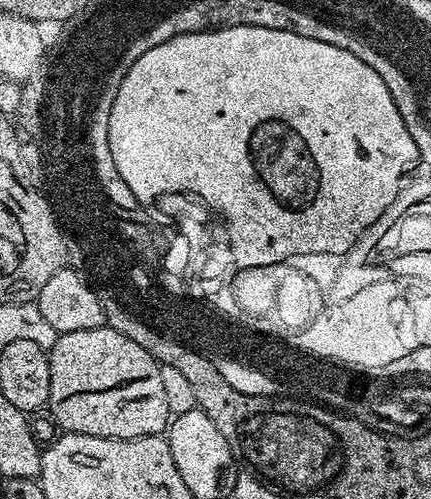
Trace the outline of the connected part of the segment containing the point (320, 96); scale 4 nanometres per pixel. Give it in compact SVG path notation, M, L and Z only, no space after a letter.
M240 25L235 28L215 28L213 31L186 33L176 42L176 46L163 46L161 50L156 50L151 56L144 57L144 62L135 62L126 74L120 88L116 92L115 101L112 104L111 117L108 119L108 143L111 147L112 159L116 164L116 170L120 170L120 178L124 178L124 182L128 184L128 190L132 190L135 194L157 194L163 188L175 188L176 186L188 186L196 194L208 194L211 202L216 202L218 208L227 211L227 215L232 216L232 231L234 236L238 235L238 240L244 244L244 248L282 248L282 256L290 256L290 248L338 248L341 253L350 244L351 239L364 234L368 226L372 226L372 220L378 216L380 206L384 202L388 202L388 194L394 192L394 183L396 177L402 174L402 160L408 160L410 154L410 136L402 136L400 124L398 120L394 120L392 112L386 112L382 108L378 108L376 104L391 104L392 95L385 86L384 81L375 70L370 66L366 66L360 58L342 50L337 46L330 46L327 42L314 41L312 38L302 38L298 34L288 33L278 29L262 29L256 26Z

